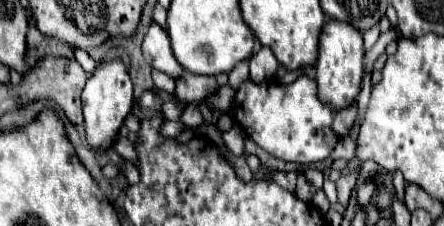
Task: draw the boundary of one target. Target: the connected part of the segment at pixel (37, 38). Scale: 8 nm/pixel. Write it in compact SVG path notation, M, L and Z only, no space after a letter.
M31 27L27 33L27 55L25 63L35 65L41 57L53 55L53 57L69 57L73 59L73 47L67 43L61 43L53 37L43 35L37 27Z

